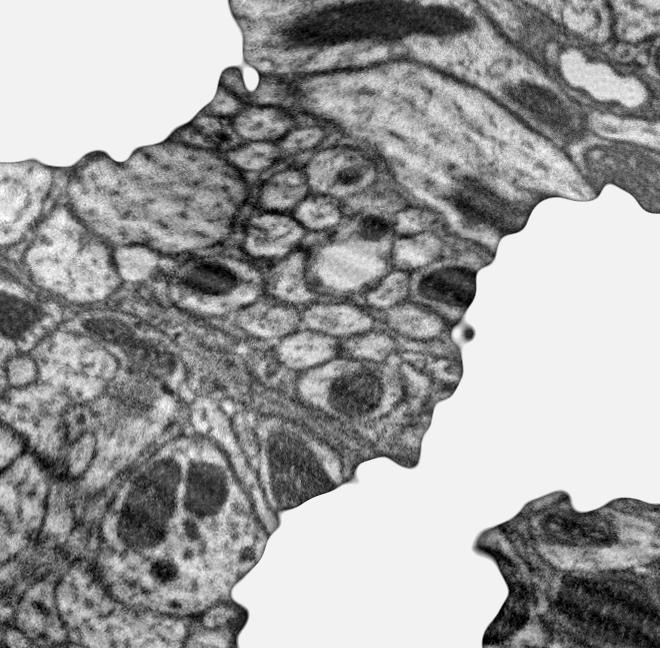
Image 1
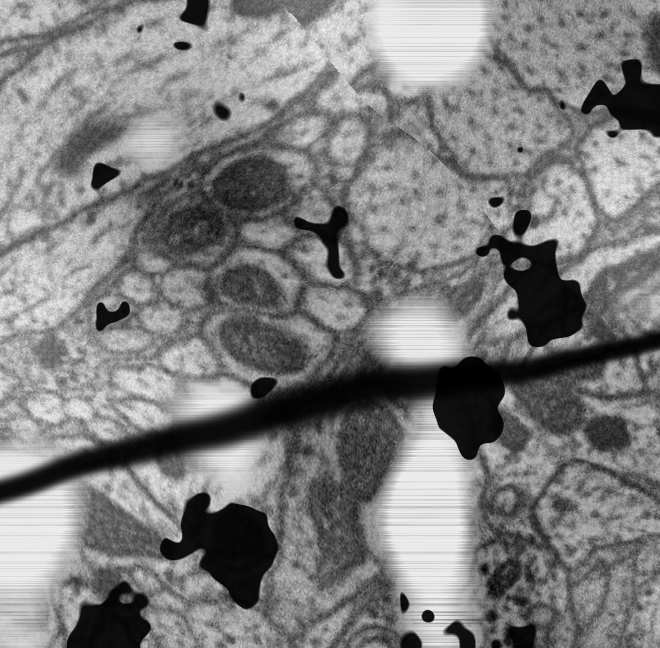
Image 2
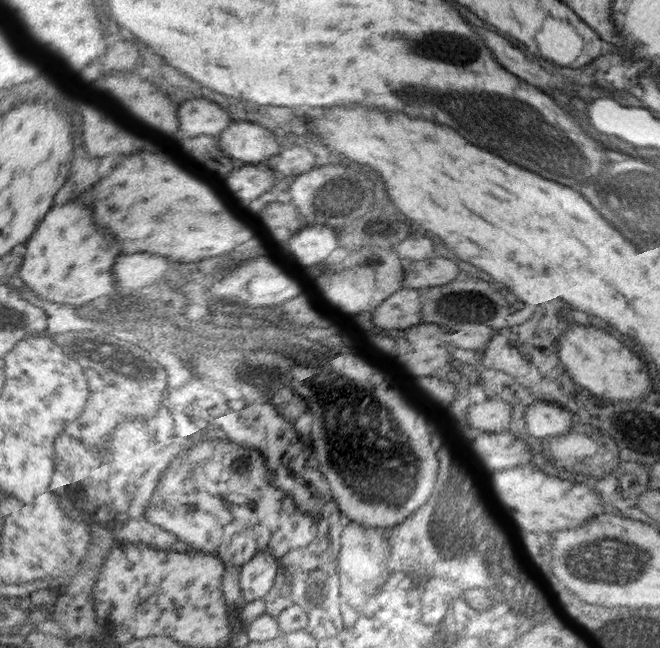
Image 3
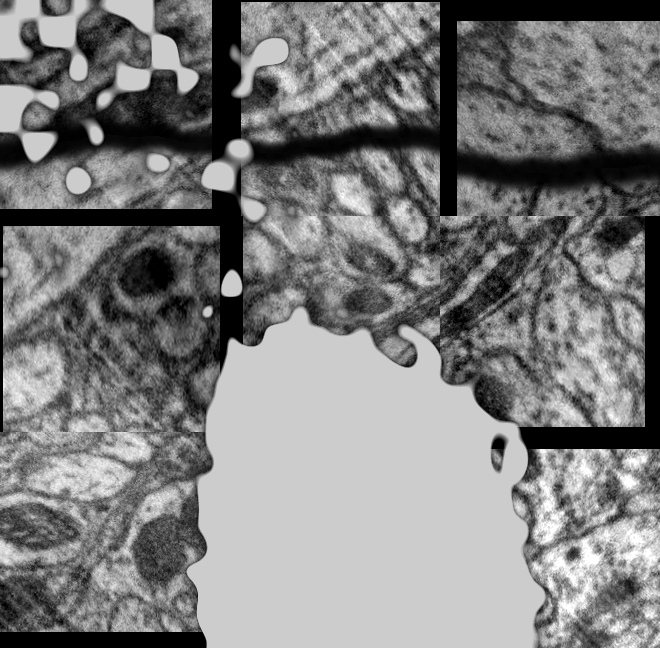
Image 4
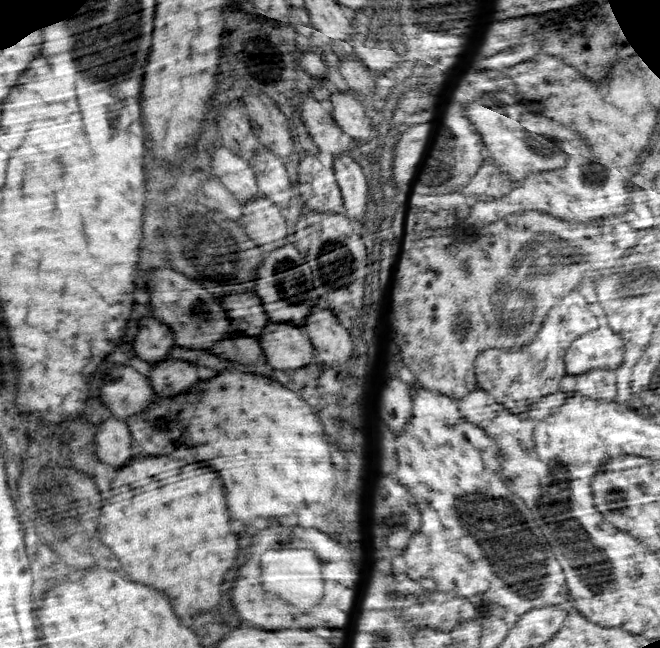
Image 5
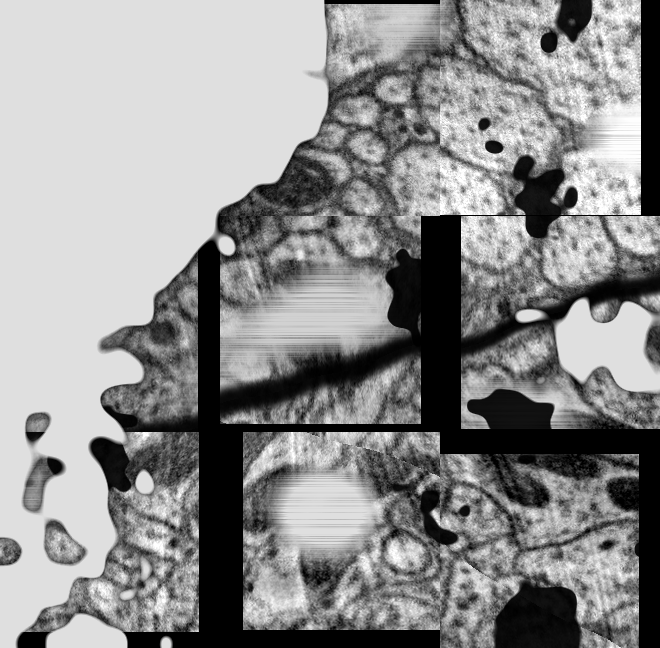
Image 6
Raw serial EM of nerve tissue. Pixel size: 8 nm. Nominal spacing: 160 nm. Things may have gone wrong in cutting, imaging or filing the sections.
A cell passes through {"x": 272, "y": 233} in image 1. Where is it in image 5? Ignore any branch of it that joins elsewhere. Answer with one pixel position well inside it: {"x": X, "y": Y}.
{"x": 286, "y": 345}

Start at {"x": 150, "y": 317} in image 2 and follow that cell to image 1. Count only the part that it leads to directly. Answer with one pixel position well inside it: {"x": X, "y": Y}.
{"x": 392, "y": 292}

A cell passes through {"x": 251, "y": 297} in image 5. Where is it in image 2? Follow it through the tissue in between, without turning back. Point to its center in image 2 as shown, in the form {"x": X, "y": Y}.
{"x": 273, "y": 233}

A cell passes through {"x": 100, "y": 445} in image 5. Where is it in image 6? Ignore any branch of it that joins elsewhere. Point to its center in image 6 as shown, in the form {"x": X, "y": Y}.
{"x": 391, "y": 90}

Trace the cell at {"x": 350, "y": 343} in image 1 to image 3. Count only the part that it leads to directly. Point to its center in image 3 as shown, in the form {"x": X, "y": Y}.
{"x": 423, "y": 359}

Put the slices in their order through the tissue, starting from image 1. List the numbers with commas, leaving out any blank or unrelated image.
1, 3, 4, 6, 2, 5

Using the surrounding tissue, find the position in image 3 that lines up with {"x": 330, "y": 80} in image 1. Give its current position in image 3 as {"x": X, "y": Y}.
{"x": 288, "y": 107}

